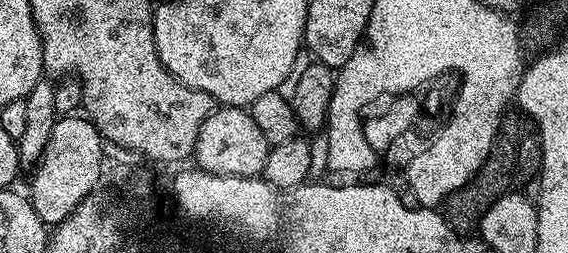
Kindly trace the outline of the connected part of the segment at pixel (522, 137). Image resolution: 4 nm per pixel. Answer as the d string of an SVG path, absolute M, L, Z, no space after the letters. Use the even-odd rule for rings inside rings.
M505 118L480 172L465 187L448 196L446 218L452 224L453 231L475 232L480 226L480 219L494 201L519 192L531 179L533 182L537 178L540 169L540 137L537 128L527 118L519 118Z

